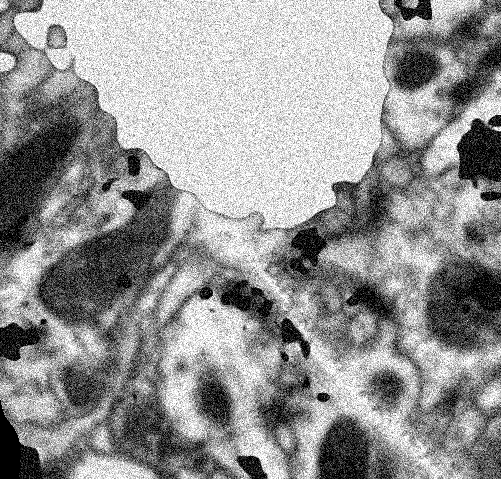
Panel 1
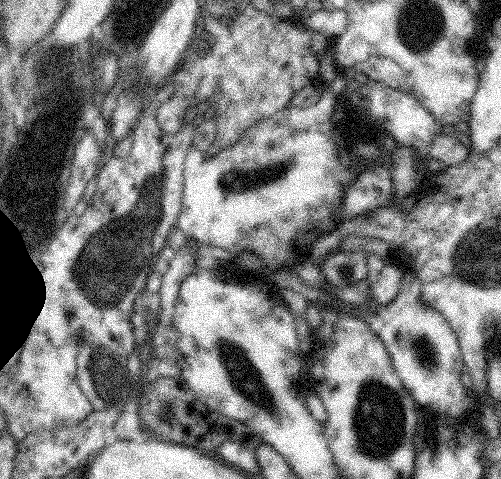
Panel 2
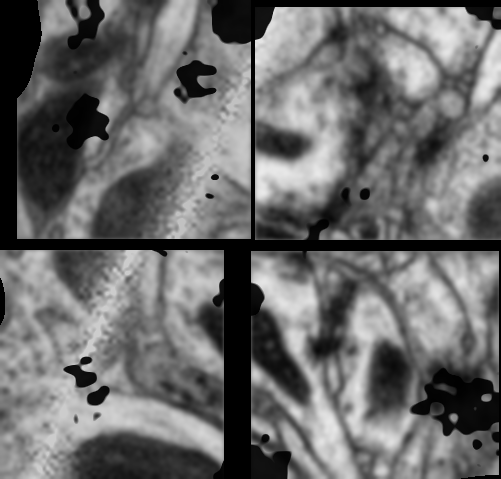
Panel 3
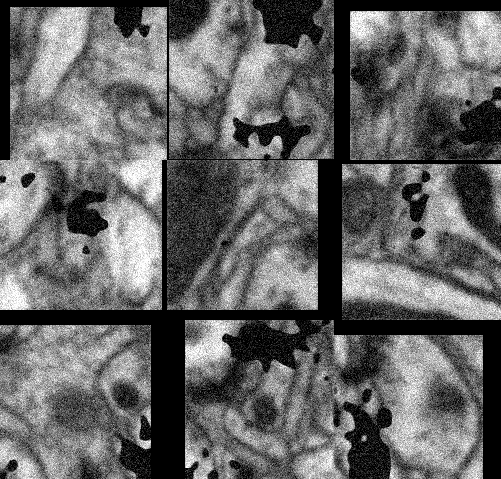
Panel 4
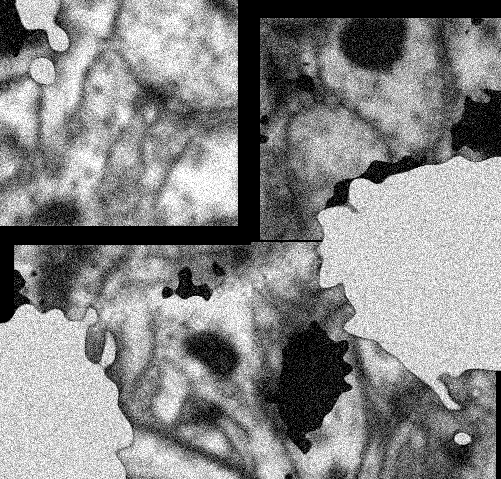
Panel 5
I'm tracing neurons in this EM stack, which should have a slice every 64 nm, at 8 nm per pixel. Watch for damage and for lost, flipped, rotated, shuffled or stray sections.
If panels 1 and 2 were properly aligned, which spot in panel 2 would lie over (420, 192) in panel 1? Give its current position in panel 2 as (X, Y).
(476, 163)

